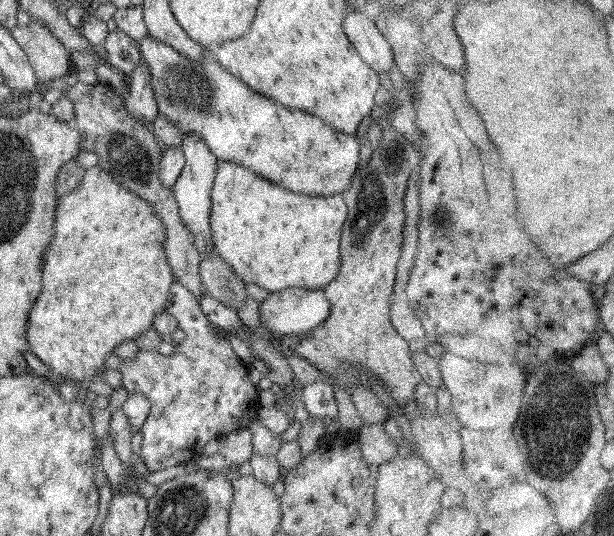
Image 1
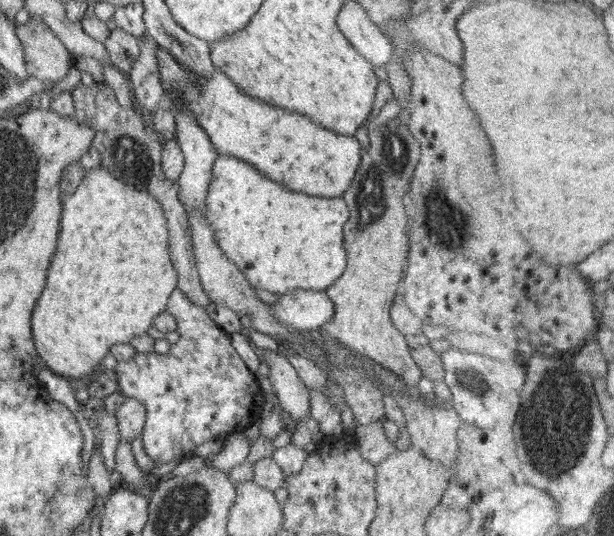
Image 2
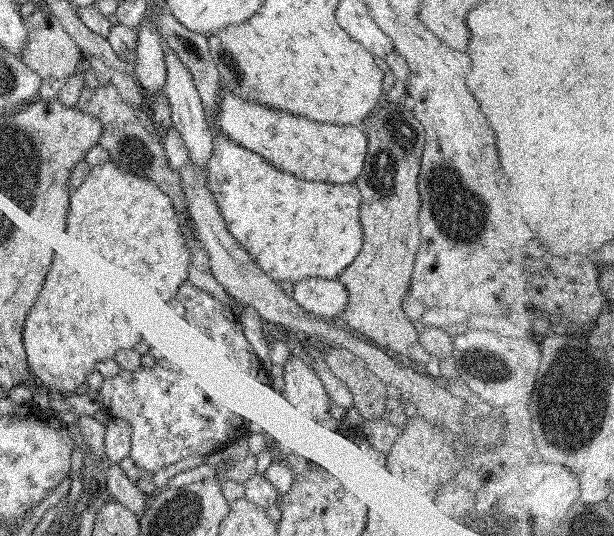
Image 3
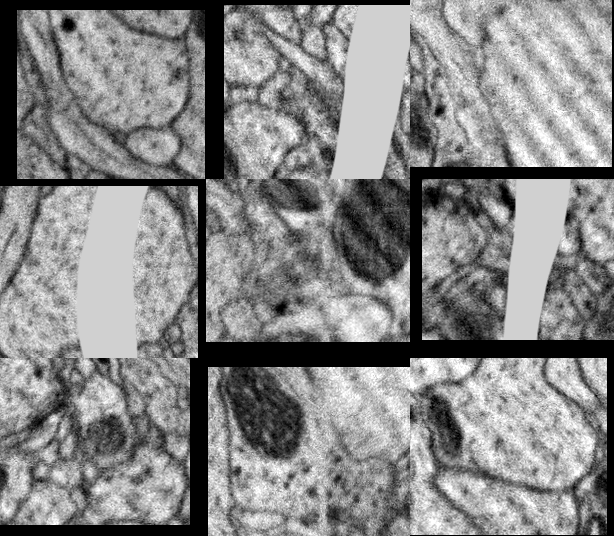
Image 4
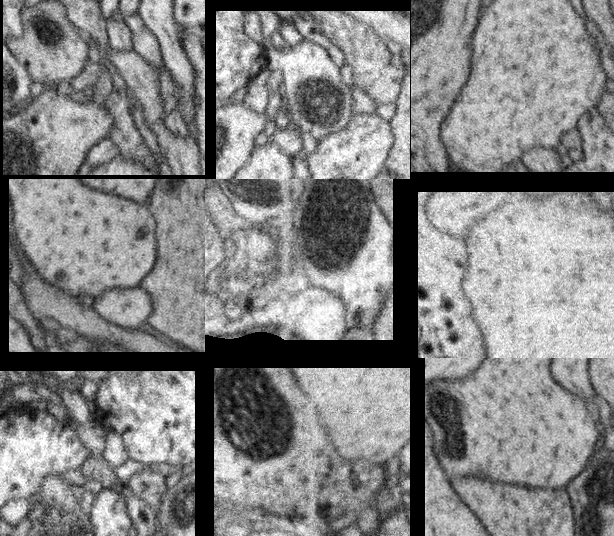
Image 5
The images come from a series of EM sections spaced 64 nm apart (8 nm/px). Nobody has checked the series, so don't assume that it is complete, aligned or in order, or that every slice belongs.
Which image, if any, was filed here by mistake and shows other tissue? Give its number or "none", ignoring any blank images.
none

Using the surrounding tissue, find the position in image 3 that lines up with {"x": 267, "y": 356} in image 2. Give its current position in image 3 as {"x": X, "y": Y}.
{"x": 276, "y": 344}

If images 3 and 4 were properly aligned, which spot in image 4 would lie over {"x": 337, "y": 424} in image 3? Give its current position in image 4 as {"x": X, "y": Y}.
{"x": 129, "y": 428}

